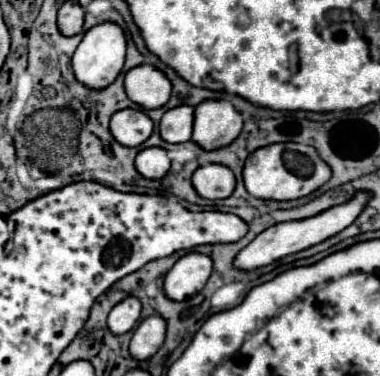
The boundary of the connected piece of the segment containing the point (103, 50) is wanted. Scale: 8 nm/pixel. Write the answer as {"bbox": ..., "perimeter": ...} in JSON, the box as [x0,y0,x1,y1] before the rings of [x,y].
{"bbox":[73,22,125,90],"perimeter":[[[105,22],[99,26],[93,26],[89,32],[85,32],[81,44],[77,46],[75,54],[73,54],[73,72],[77,76],[77,80],[81,84],[85,84],[85,88],[89,90],[101,90],[107,88],[109,84],[113,84],[113,80],[119,76],[119,72],[123,70],[123,60],[125,60],[125,34],[123,30],[113,24],[113,22]]]}

